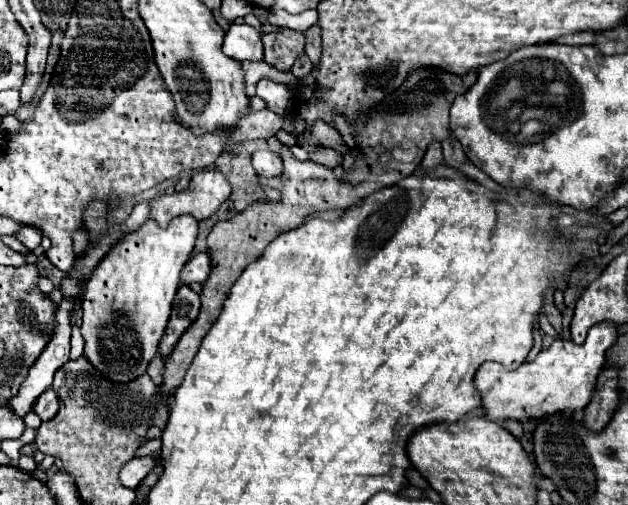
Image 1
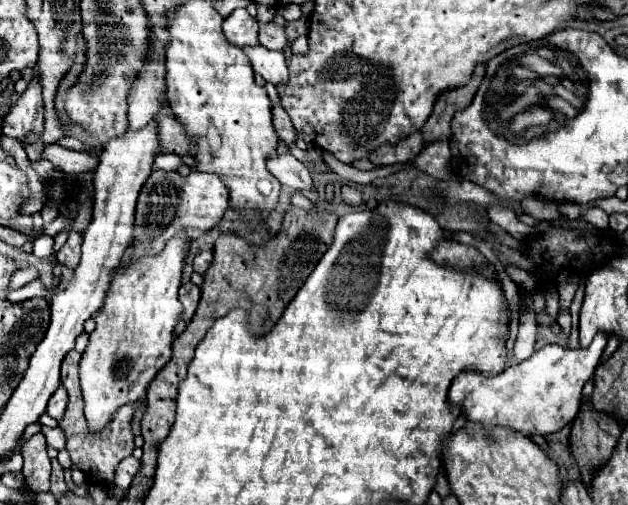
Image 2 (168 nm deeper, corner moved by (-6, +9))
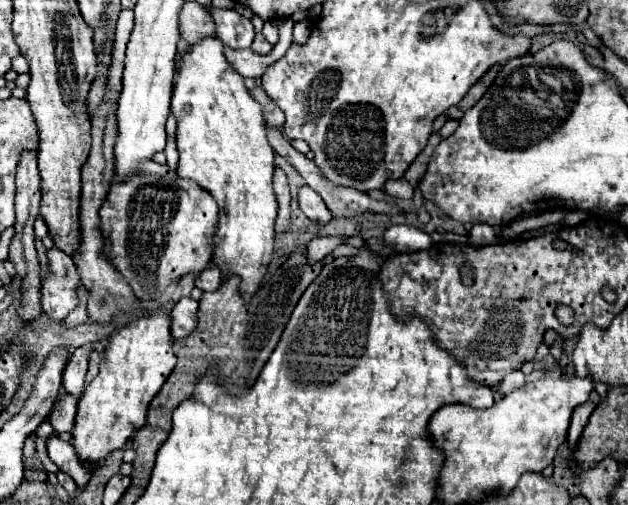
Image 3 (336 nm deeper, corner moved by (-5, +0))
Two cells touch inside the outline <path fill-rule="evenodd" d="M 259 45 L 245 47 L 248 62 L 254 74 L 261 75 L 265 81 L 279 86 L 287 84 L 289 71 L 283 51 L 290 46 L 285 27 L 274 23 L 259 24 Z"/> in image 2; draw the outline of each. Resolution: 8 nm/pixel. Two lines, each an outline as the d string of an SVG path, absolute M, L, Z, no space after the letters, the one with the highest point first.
M273 21L259 24L259 42L260 45L267 47L267 49L281 52L288 48L291 43L287 39L285 27Z
M263 45L243 48L251 62L254 74L261 75L265 81L279 86L287 84L289 71L283 52L267 49Z

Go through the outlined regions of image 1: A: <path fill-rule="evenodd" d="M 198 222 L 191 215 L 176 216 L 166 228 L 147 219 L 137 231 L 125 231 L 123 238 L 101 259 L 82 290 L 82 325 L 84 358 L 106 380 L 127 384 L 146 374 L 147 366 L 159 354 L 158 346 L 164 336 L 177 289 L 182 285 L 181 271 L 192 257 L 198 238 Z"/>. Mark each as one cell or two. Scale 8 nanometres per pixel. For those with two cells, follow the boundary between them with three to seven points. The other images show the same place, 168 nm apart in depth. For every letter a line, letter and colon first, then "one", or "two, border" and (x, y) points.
A: one

